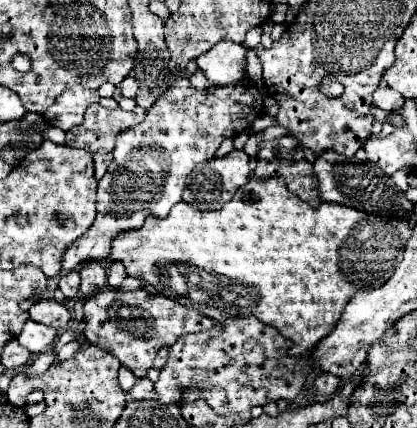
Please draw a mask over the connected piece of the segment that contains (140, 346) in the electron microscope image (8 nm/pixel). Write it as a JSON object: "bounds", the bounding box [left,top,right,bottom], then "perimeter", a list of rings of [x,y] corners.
{"bounds":[84,289,214,379],"perimeter":[[[118,289],[100,291],[84,301],[84,317],[84,339],[112,353],[122,365],[132,369],[138,379],[146,377],[158,349],[174,345],[174,341],[186,333],[206,331],[214,325],[210,317],[204,317],[198,311],[184,307],[182,303],[160,293],[150,295],[144,289],[128,293]]]}

